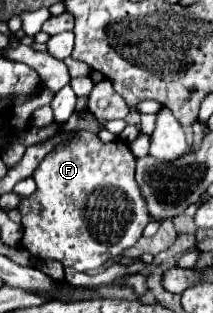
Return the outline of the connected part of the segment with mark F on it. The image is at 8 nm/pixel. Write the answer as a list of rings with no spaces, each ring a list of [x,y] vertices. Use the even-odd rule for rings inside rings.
[[[74,129],[70,135],[72,139],[68,139],[68,143],[54,147],[50,155],[44,157],[36,167],[32,175],[36,181],[36,191],[18,207],[24,229],[22,247],[28,249],[34,259],[54,259],[64,267],[90,273],[100,269],[108,259],[120,257],[124,249],[132,247],[142,237],[150,215],[146,211],[146,201],[140,193],[140,187],[134,179],[136,157],[132,155],[130,147],[120,139],[102,143],[96,133],[86,129]]]

